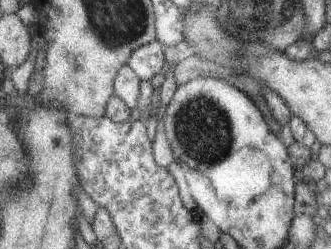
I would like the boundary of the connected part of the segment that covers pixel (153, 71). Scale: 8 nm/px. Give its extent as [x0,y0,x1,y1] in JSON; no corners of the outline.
[127,41,165,81]

